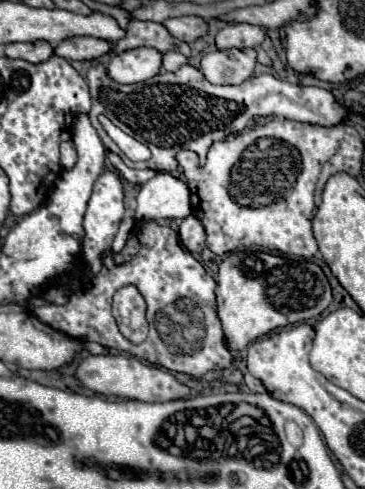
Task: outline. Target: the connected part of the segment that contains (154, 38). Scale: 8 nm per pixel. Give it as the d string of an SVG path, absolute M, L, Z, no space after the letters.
M131 20L125 28L125 38L115 42L113 52L121 54L125 50L133 50L139 46L151 46L157 48L159 52L167 52L173 48L173 38L161 24Z

